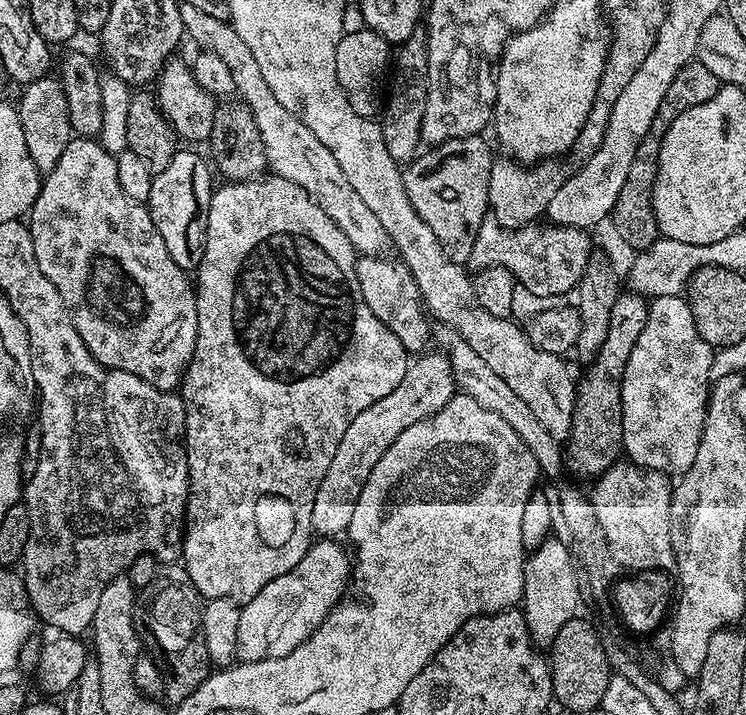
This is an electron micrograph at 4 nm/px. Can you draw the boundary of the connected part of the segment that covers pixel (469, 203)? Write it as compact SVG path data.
M477 134L459 136L444 140L440 144L429 147L428 153L417 155L403 169L404 189L422 222L434 230L436 237L443 242L446 254L456 264L467 265L472 251L476 248L476 235L484 224L484 215L490 212L488 191L490 190L491 168L494 161L493 145Z

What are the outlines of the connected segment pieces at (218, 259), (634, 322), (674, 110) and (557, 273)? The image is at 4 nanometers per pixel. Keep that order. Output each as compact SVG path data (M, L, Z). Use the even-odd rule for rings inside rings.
M265 174L265 175L263 175L263 176L261 176L261 177L259 177L259 178L257 178L257 179L254 179L254 180L238 180L238 181L235 181L235 182L224 182L224 183L221 183L221 185L222 185L222 186L221 186L221 188L220 188L220 189L218 189L218 190L217 190L217 192L216 192L216 193L214 193L214 194L213 194L213 196L212 196L212 201L210 201L210 202L209 202L209 204L208 204L208 229L206 229L206 230L205 230L205 232L204 232L204 244L203 244L203 243L202 243L202 248L203 248L203 252L202 252L202 255L201 255L201 257L200 257L200 259L199 259L199 261L198 261L198 267L200 267L200 273L198 273L198 274L197 274L197 276L194 276L194 287L195 287L195 290L196 290L196 309L197 309L197 310L198 310L198 334L197 334L197 335L196 335L196 345L195 345L195 346L194 346L194 350L193 350L193 351L192 351L192 357L191 357L191 358L190 358L190 362L189 362L189 363L188 363L188 368L187 368L187 369L186 369L186 371L185 371L185 372L184 372L184 379L183 379L183 381L182 381L182 383L181 383L181 385L180 385L180 387L179 387L179 389L178 389L178 392L179 392L179 395L181 395L181 396L183 396L183 398L184 398L184 447L185 447L185 448L187 448L187 450L188 450L188 507L187 507L187 509L186 509L186 523L185 523L185 525L184 525L184 539L183 539L183 541L182 541L182 567L184 567L184 568L185 568L185 569L186 569L186 570L187 570L187 571L188 571L188 573L189 573L189 574L190 574L190 582L194 582L194 586L195 586L195 587L196 587L196 588L197 588L197 589L199 589L199 590L200 590L200 591L201 591L201 592L207 592L207 590L211 590L211 592L212 592L212 593L210 593L210 594L211 594L211 595L212 595L212 596L213 596L213 597L214 597L214 598L215 598L215 599L229 599L229 600L235 600L235 601L237 601L237 602L246 602L246 601L247 601L247 600L249 600L249 599L250 599L250 598L254 598L254 594L258 594L258 590L262 590L262 586L267 586L267 584L268 584L268 583L269 583L269 582L274 582L274 578L282 578L282 574L286 574L286 573L287 573L287 572L289 572L289 571L290 571L290 570L294 570L294 566L298 566L298 562L302 562L302 558L303 558L303 557L304 557L304 555L305 555L305 554L307 554L307 552L308 552L308 550L309 550L309 548L311 548L311 547L312 547L312 545L313 545L313 543L314 543L314 531L313 531L313 529L312 529L312 524L311 524L311 507L312 507L312 506L314 506L314 498L315 498L315 490L316 490L316 487L317 487L317 486L318 486L318 485L319 485L319 482L320 482L320 480L321 480L321 479L322 479L322 477L323 477L323 475L324 475L324 474L326 474L326 470L327 470L327 467L328 467L328 466L330 466L330 462L332 462L332 461L333 461L333 459L334 459L334 454L335 454L335 453L337 453L337 449L338 449L338 444L339 444L339 442L341 442L341 440L342 440L342 436L343 436L343 434L345 434L345 433L346 433L346 430L347 430L347 429L349 429L349 427L350 427L350 422L352 422L352 421L353 421L353 420L354 420L354 418L357 418L357 416L358 416L358 414L359 414L359 412L360 412L360 411L362 411L362 410L366 410L366 408L367 408L367 407L368 407L368 406L370 406L370 404L371 404L371 403L374 403L374 402L376 402L376 401L377 401L377 400L378 400L378 399L380 399L380 398L385 398L385 396L386 396L386 394L390 394L390 392L391 392L391 391L392 391L392 390L394 390L394 388L395 388L395 387L396 387L396 386L398 386L398 384L399 384L399 383L400 383L400 382L402 382L402 378L403 378L403 375L404 375L404 374L406 374L406 370L407 370L407 368L408 368L408 366L409 366L409 363L410 363L410 353L408 353L408 352L407 352L407 350L406 350L406 349L405 349L405 348L404 348L404 347L403 347L403 346L402 346L402 342L398 342L398 338L394 338L394 334L390 334L390 330L389 330L389 329L388 329L388 328L387 328L387 327L386 327L386 326L385 326L385 325L384 325L384 323L383 323L383 322L382 322L382 321L381 321L381 320L379 320L379 319L378 319L378 318L374 318L374 310L370 310L370 306L366 306L366 298L362 298L362 290L361 290L361 289L360 289L360 287L359 287L359 286L358 286L358 278L357 278L357 277L356 277L356 262L357 262L357 259L358 259L358 253L357 253L357 251L356 251L356 249L355 249L355 248L353 248L353 246L352 246L352 243L351 243L351 242L350 242L350 238L348 238L348 237L347 237L347 236L346 236L346 234L344 234L344 233L343 233L343 232L342 232L342 230L341 230L341 229L340 229L340 227L338 227L338 226L337 226L337 224L335 224L335 222L333 222L333 220L332 220L332 219L331 219L331 218L330 218L330 214L326 214L326 210L322 210L322 206L318 206L318 205L317 205L317 204L316 204L316 200L315 200L315 199L314 199L314 197L313 197L313 196L311 196L311 195L310 195L310 194L308 194L308 193L307 193L307 192L306 192L306 190L302 190L302 186L298 186L298 185L297 185L297 184L295 184L295 183L294 183L294 182L290 182L290 181L289 181L289 180L287 180L287 179L286 179L286 178L282 178L282 177L281 177L281 176L278 176L278 175L275 175L275 174ZM272 300L276 300L276 304L280 304L280 300L284 300L284 304L288 304L288 308L292 308L292 312L296 312L296 304L292 304L292 300L300 300L300 320L296 320L296 324L300 324L300 328L304 328L304 332L300 332L300 344L296 344L296 348L288 348L288 352L292 352L292 360L286 360L286 354L284 354L284 352L286 352L286 350L282 350L282 348L280 348L280 346L274 346L274 348L272 348L272 346L270 346L270 342L268 342L268 348L264 348L264 344L260 344L260 348L252 348L252 344L248 344L248 352L244 352L244 328L240 328L240 324L244 324L244 320L240 320L240 316L248 316L248 324L252 324L252 316L260 316L260 312L268 312L268 308L260 308L260 304L272 304ZM260 462L264 462L264 494L252 494L252 498L250 498L250 500L248 500L248 498L246 498L246 488L248 488L248 480L250 480L250 476L248 476L248 470L252 470L252 484L258 484L258 464L260 464Z
M631 290L621 291L613 310L610 311L610 324L606 338L599 347L597 356L583 370L584 377L579 377L576 386L576 405L572 415L572 435L566 444L566 468L576 476L592 476L599 478L605 470L617 463L622 456L624 431L622 430L622 378L626 374L626 362L630 362L630 354L634 350L634 342L638 342L638 334L642 334L642 326L646 326L649 301Z
M699 62L687 64L681 68L680 73L670 82L670 90L666 90L666 98L662 98L662 106L658 106L658 114L654 114L654 122L650 122L650 130L642 138L638 150L634 154L634 162L630 162L630 171L626 174L626 183L622 191L618 193L618 202L614 202L614 210L610 217L610 224L613 224L636 250L648 248L658 239L656 227L656 214L654 212L654 186L658 178L658 162L662 150L662 138L666 138L666 130L670 130L670 122L678 118L690 106L702 106L702 102L710 102L722 83Z
M540 222L535 226L521 227L518 234L508 235L504 240L503 267L509 269L515 283L542 296L567 297L583 278L587 262L594 251L592 240L588 237L591 235L585 229L568 228L564 224ZM524 244L528 248L524 248Z

